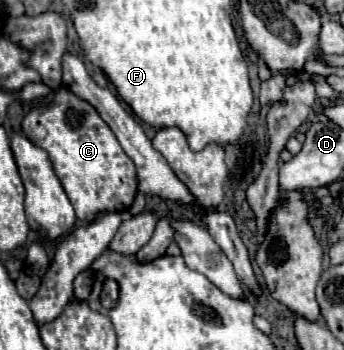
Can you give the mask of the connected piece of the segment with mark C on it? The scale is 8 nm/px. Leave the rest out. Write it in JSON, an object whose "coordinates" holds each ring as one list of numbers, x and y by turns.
{"coordinates":[[60,86,50,106,24,116,22,132,28,140,48,152,78,220,92,222,98,212,122,212,132,206,138,186,132,160,124,154,114,132,100,118,96,108,80,100,74,92]]}

